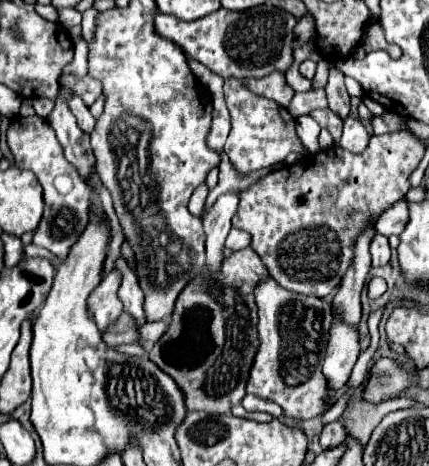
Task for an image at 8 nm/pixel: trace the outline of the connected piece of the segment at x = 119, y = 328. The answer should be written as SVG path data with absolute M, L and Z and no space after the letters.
M122 313L118 321L102 335L102 339L108 345L128 345L128 343L138 343L140 341L140 331L138 325L134 325L134 319L128 317L128 313Z

